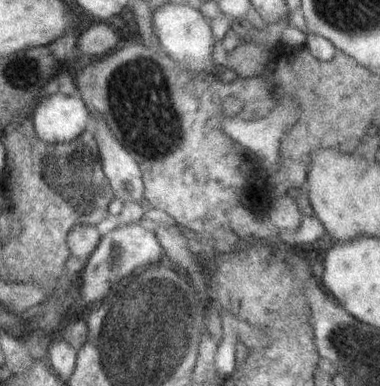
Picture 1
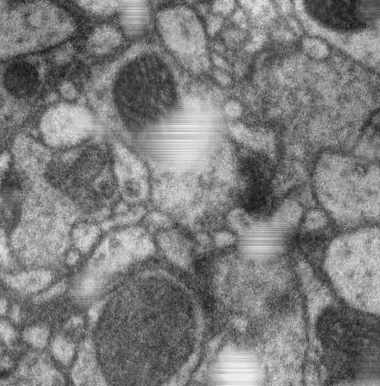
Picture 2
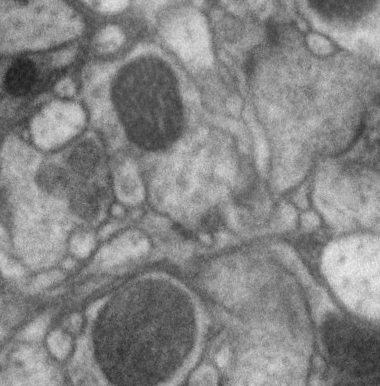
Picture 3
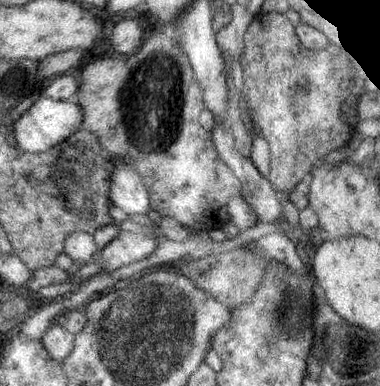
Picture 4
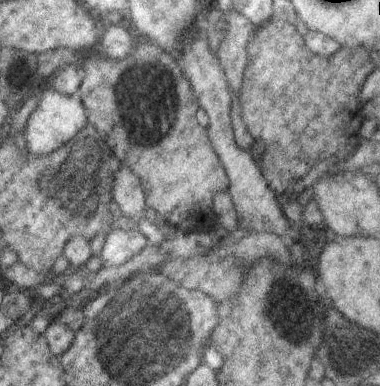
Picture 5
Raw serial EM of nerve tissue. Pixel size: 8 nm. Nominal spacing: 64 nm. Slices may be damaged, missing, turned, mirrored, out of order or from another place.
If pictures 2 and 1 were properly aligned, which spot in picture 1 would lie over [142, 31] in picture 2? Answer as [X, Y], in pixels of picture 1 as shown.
[138, 33]

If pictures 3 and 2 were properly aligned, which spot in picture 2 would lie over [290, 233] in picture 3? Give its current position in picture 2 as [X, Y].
[292, 230]

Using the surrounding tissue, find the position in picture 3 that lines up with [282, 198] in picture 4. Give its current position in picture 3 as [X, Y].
[280, 199]

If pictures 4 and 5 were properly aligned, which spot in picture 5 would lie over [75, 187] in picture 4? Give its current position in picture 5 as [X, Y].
[82, 187]

